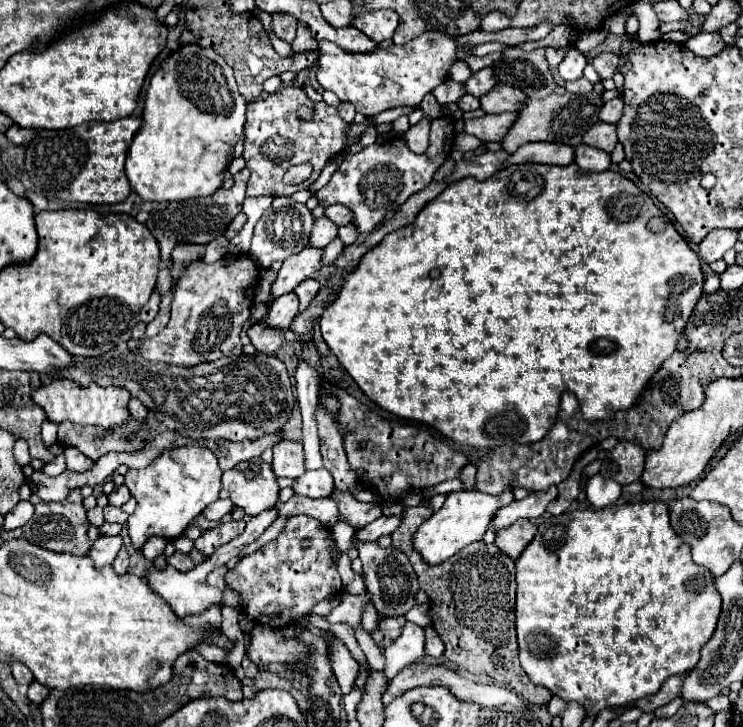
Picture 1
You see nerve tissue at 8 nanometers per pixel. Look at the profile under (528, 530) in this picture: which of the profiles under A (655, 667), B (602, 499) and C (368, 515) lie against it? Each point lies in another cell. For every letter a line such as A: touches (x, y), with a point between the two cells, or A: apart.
A: touches (529, 542)
B: apart
C: apart

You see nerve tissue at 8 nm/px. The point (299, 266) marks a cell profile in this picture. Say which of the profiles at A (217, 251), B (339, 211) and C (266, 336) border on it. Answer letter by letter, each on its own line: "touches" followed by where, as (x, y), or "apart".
A: apart
B: apart
C: apart

